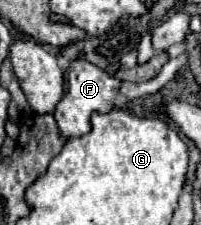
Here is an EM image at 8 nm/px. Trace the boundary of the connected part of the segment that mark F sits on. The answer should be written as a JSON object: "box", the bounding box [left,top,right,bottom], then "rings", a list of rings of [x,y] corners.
{"box":[55,59,121,141],"rings":[[[75,59],[69,67],[69,91],[63,95],[63,99],[57,103],[55,109],[55,121],[65,141],[83,137],[91,131],[91,113],[93,111],[109,111],[113,107],[113,101],[117,97],[121,81],[115,77],[109,77],[103,69],[87,63],[85,59]]]}

